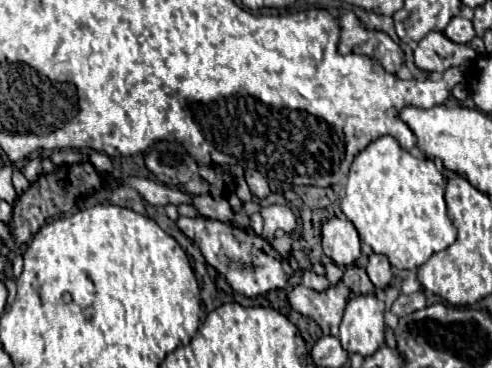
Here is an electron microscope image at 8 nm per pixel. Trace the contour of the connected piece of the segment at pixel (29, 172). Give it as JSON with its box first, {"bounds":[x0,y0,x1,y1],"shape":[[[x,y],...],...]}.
{"bounds":[23,155,43,182],"shape":[[[41,155],[35,156],[35,158],[31,158],[31,160],[27,162],[27,166],[23,168],[23,174],[25,174],[25,178],[27,178],[29,182],[35,182],[37,176],[43,173],[42,161],[43,158]]]}

